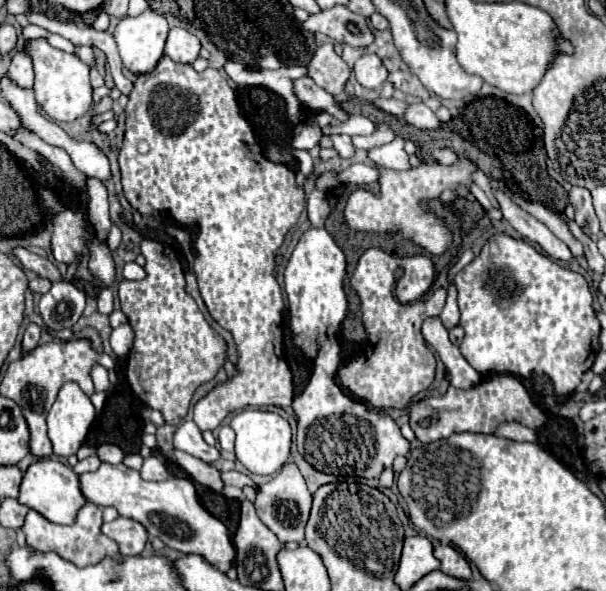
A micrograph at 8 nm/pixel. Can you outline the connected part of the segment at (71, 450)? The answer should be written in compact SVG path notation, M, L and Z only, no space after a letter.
M75 382L63 384L51 412L47 414L53 454L65 458L75 454L85 442L93 420L95 408L91 400L81 392Z

